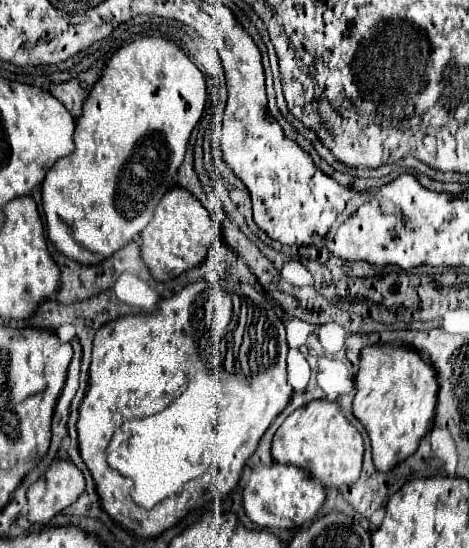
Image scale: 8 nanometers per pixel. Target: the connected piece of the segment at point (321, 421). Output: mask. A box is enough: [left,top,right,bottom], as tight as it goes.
[271,401,363,487]

